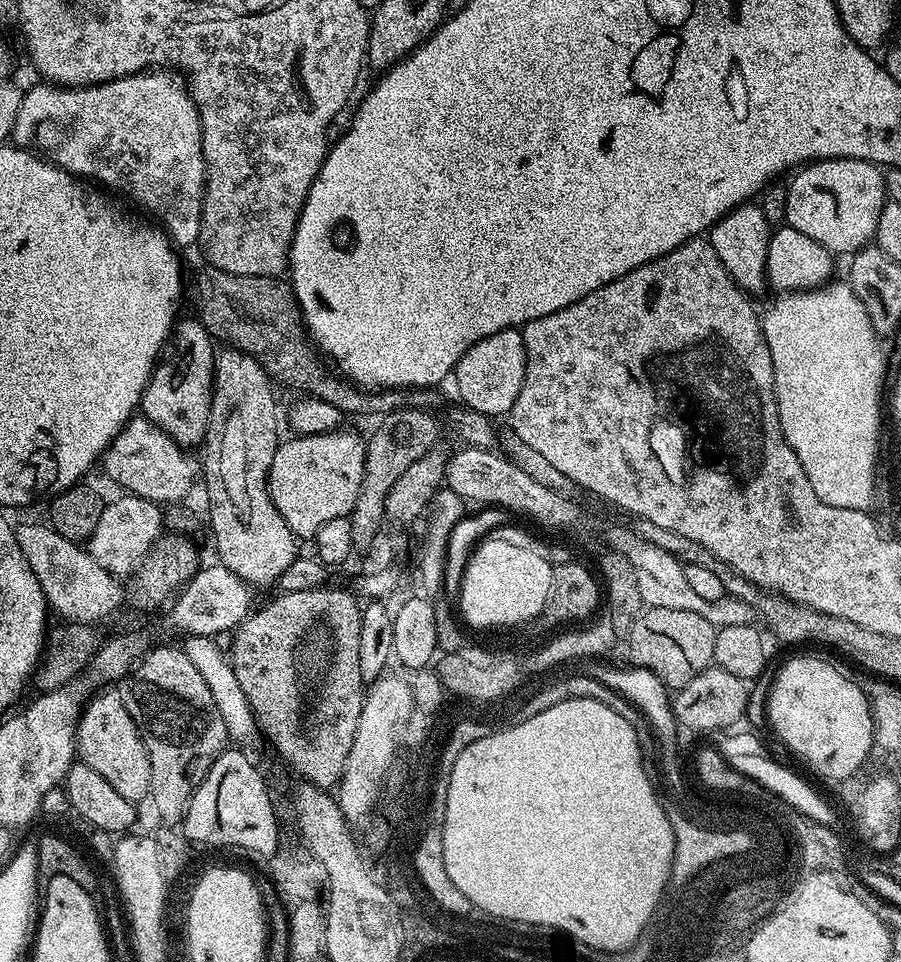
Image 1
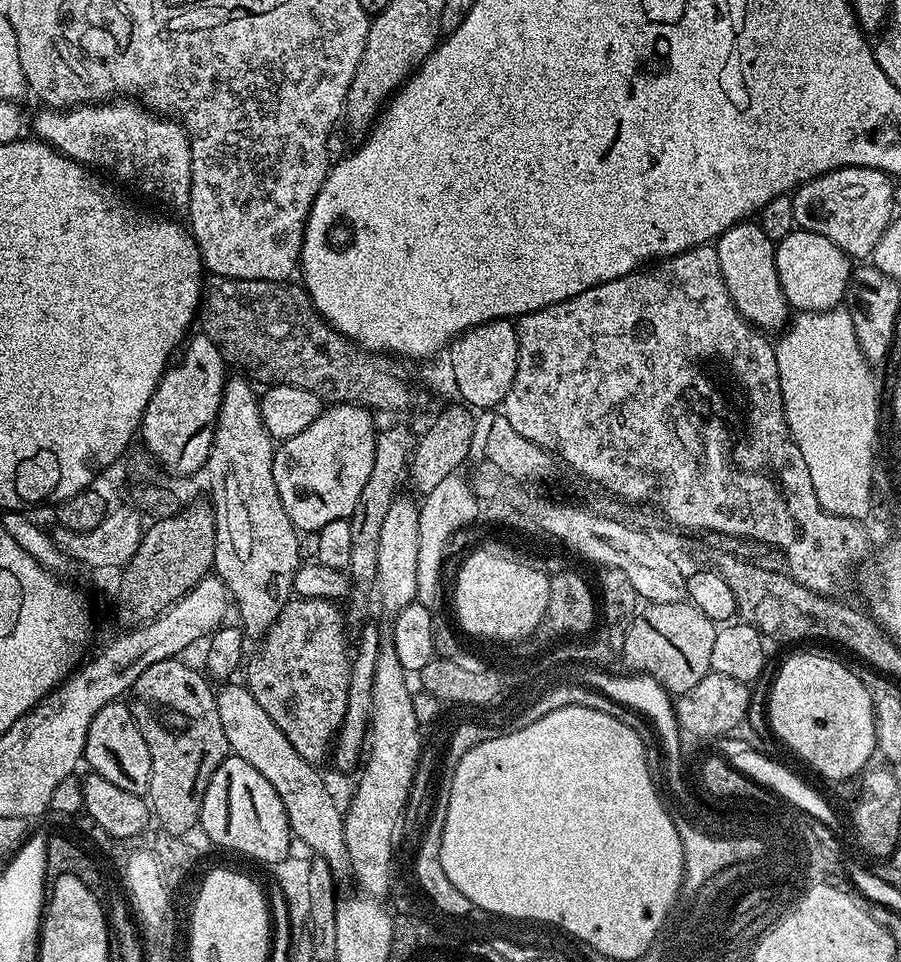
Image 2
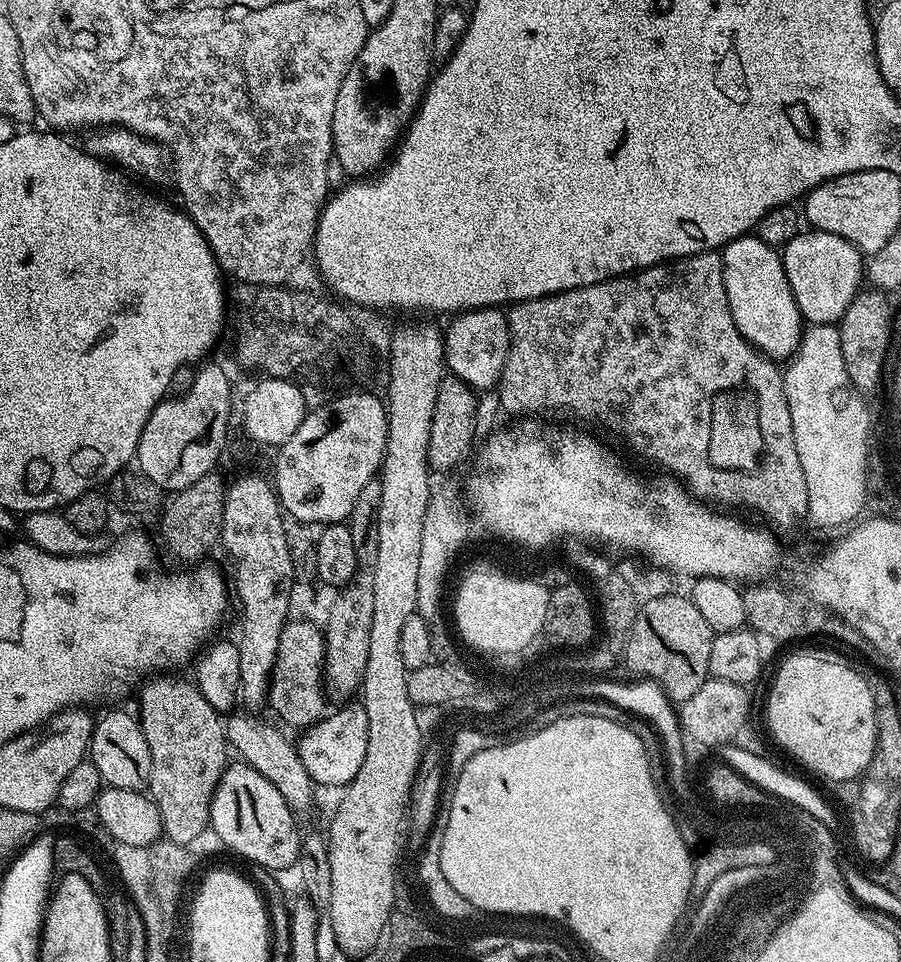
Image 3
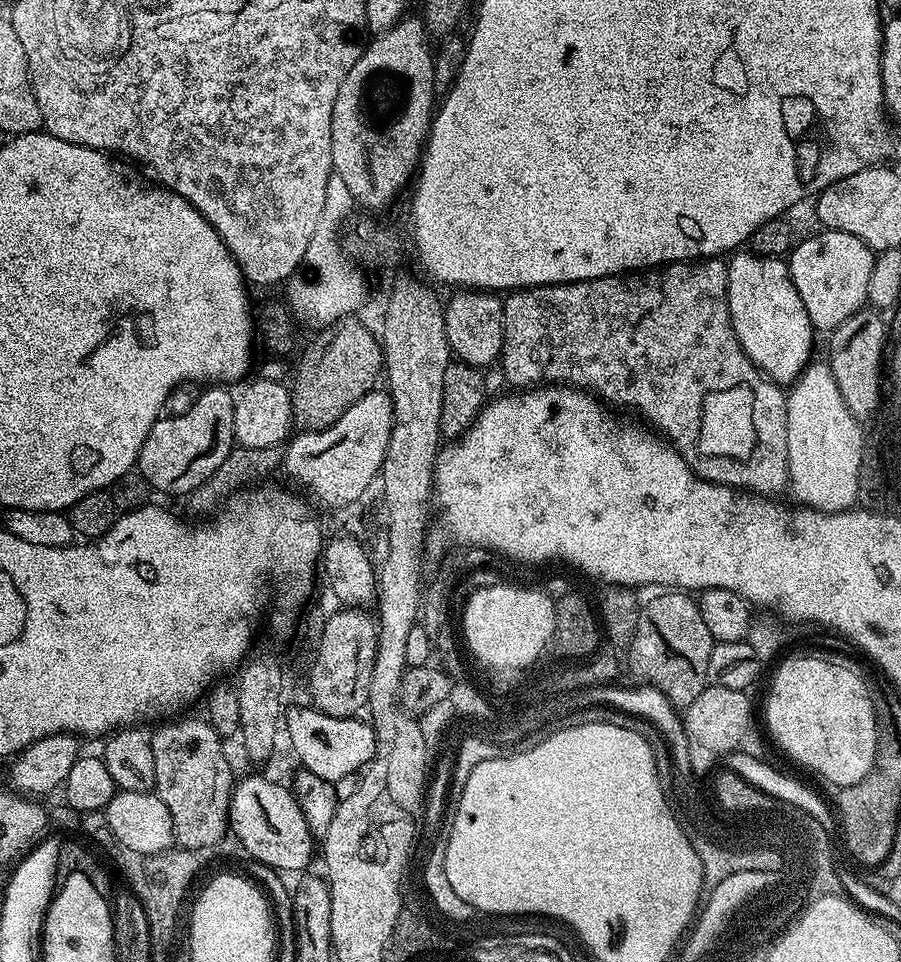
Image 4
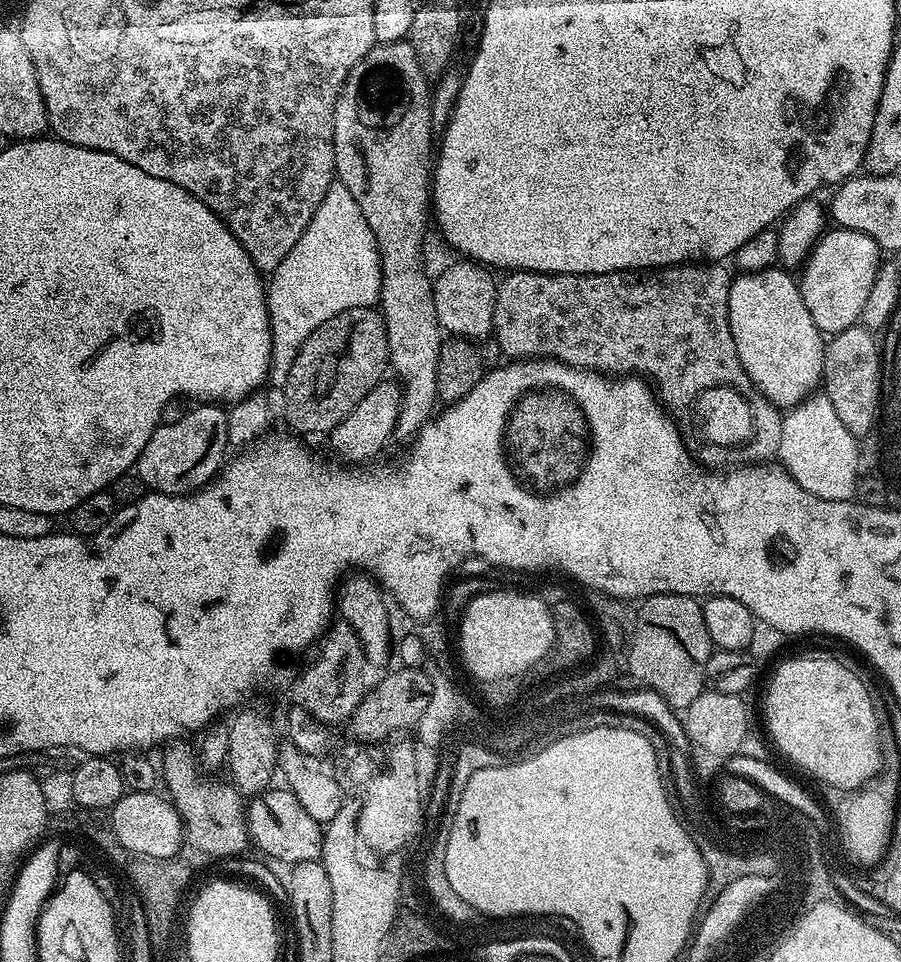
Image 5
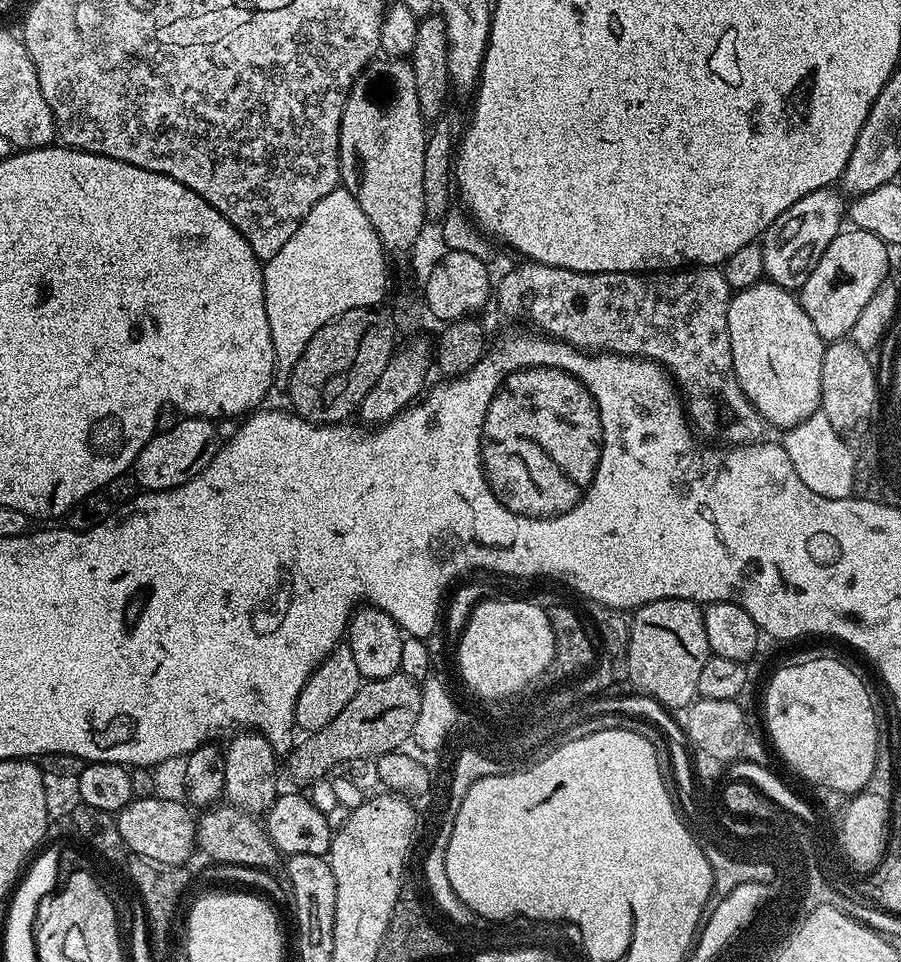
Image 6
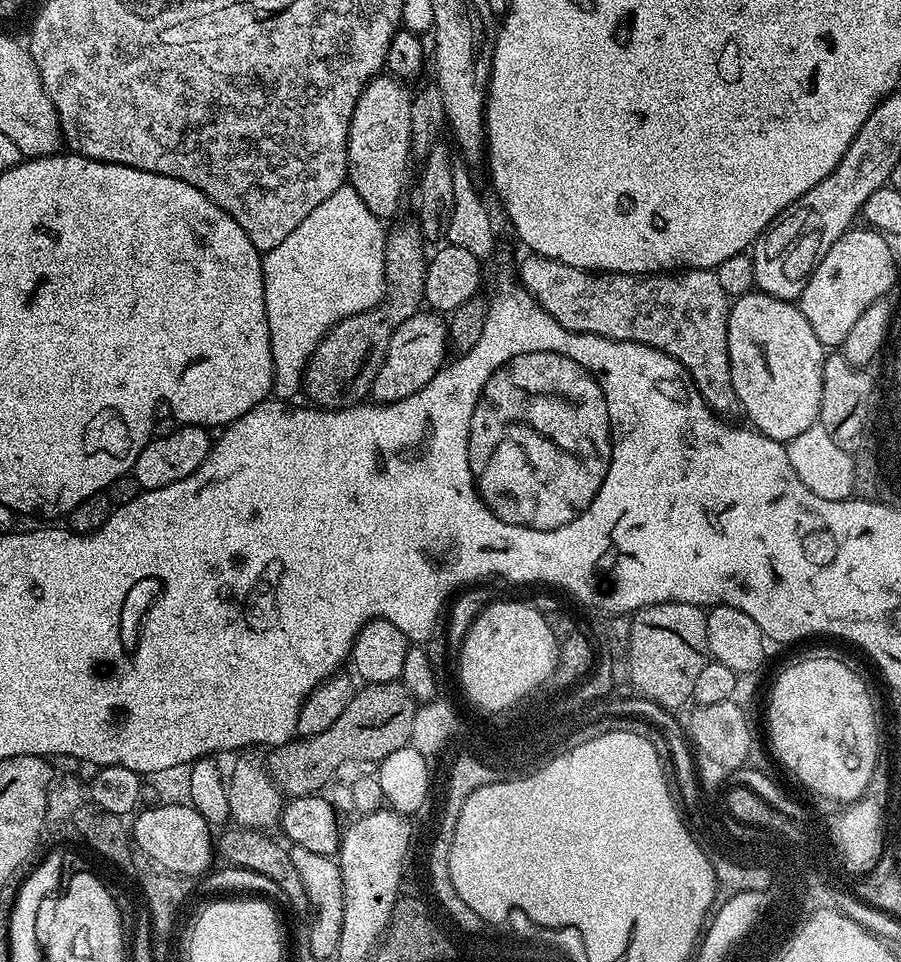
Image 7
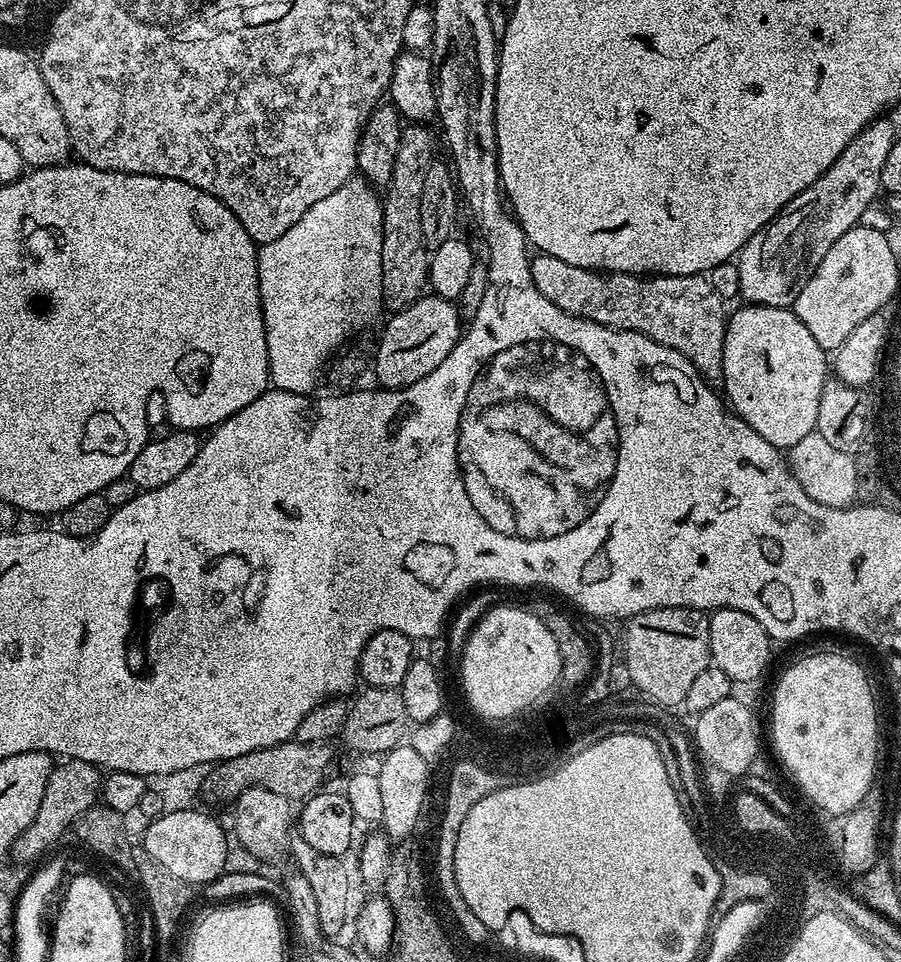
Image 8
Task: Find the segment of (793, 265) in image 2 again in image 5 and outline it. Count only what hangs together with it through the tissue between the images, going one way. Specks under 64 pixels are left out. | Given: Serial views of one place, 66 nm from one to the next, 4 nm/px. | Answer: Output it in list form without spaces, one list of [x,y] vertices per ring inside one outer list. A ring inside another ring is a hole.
[[[836,226],[817,240],[802,265],[804,277],[799,277],[798,283],[806,310],[810,310],[810,318],[814,318],[814,326],[818,326],[820,333],[835,334],[859,321],[881,263],[882,250],[874,238],[858,234],[858,230]]]

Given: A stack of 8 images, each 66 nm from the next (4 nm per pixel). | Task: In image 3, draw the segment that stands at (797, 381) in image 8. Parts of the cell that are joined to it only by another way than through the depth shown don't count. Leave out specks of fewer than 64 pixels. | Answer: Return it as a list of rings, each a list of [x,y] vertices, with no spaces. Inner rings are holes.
[[[749,234],[734,238],[724,245],[720,257],[722,258],[722,278],[726,286],[726,298],[730,306],[730,314],[734,318],[734,326],[738,326],[742,338],[746,338],[756,351],[764,353],[769,360],[787,361],[800,346],[802,317],[794,302],[790,282],[786,278],[783,255],[777,249],[766,246],[766,242],[762,242],[756,235]]]

